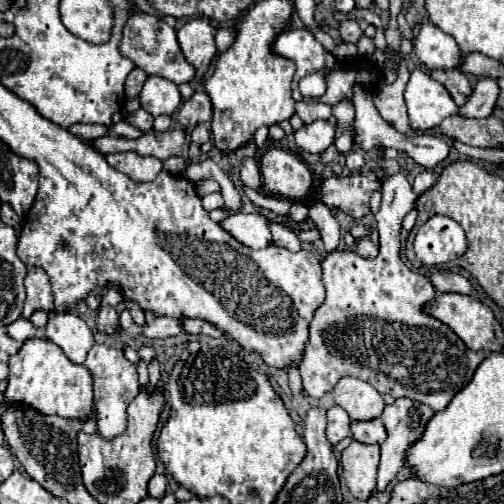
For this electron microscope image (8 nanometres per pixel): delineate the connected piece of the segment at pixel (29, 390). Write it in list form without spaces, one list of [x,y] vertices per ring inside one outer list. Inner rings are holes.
[[[29,338],[21,350],[9,358],[9,386],[5,392],[7,402],[23,402],[45,414],[59,414],[65,418],[89,416],[93,410],[93,376],[83,364],[73,364],[65,352],[47,338]]]

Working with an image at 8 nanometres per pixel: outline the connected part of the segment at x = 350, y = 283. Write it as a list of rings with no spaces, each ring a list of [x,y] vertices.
[[[393,174],[383,180],[383,202],[375,214],[379,232],[379,254],[377,258],[361,258],[351,250],[333,250],[321,260],[323,286],[327,290],[325,302],[317,308],[309,324],[309,340],[303,350],[303,360],[299,364],[303,390],[313,398],[321,398],[331,392],[333,386],[343,376],[353,376],[369,382],[379,394],[391,394],[393,398],[411,398],[431,406],[435,412],[445,410],[451,398],[469,384],[473,372],[483,362],[485,352],[469,350],[463,340],[443,322],[423,312],[423,306],[435,298],[435,288],[425,274],[409,270],[401,256],[401,222],[407,212],[415,208],[415,192],[403,174]]]

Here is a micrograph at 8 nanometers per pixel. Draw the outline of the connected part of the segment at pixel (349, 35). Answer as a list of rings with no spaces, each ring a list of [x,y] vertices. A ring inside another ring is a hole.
[[[345,20],[345,22],[341,22],[339,32],[341,32],[343,42],[353,42],[353,44],[363,36],[363,32],[361,32],[361,28],[359,28],[359,24],[357,24],[355,20]]]

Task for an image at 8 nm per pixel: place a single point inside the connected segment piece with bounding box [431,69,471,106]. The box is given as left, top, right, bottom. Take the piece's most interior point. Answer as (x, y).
(459, 86)

